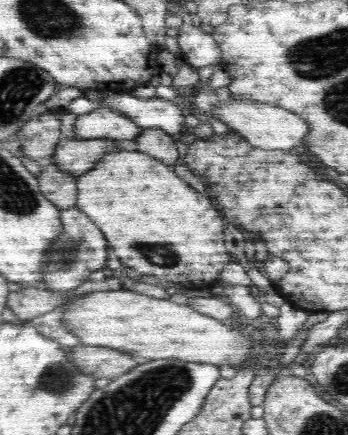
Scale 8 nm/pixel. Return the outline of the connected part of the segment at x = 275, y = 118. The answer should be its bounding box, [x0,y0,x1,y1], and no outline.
[213,100,309,151]

